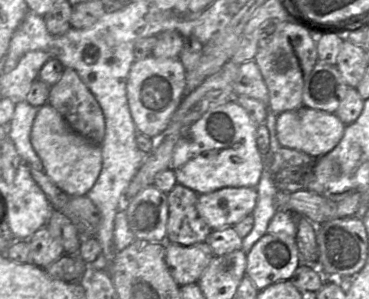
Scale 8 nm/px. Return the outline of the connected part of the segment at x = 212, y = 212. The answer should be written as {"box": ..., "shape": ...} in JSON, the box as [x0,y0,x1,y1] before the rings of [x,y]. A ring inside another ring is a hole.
{"box":[196,187,257,230],"shape":[[[225,187],[208,194],[198,195],[196,208],[211,230],[233,227],[244,217],[252,215],[257,203],[257,191],[252,187]]]}

